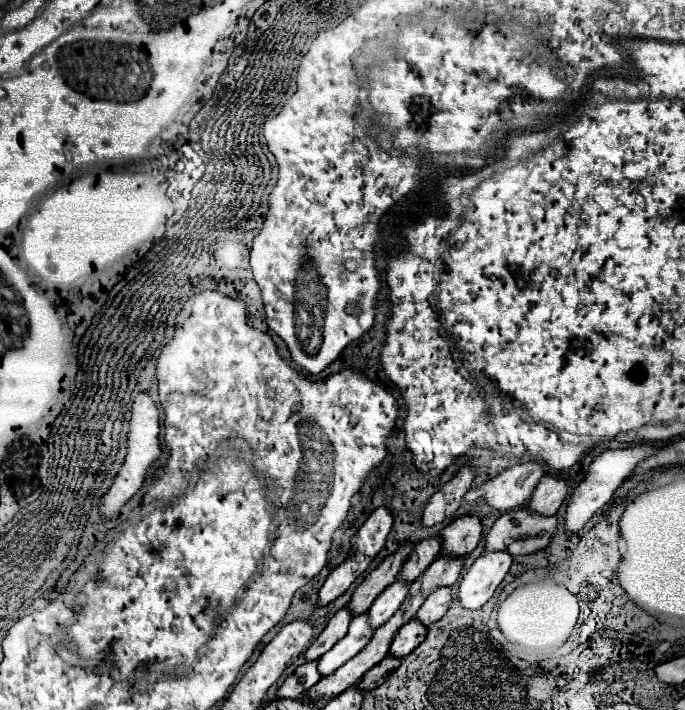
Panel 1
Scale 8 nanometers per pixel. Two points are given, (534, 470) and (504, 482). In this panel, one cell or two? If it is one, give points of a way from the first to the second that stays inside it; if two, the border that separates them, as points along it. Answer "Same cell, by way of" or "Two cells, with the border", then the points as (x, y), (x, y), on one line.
Same cell, by way of (509, 483)

